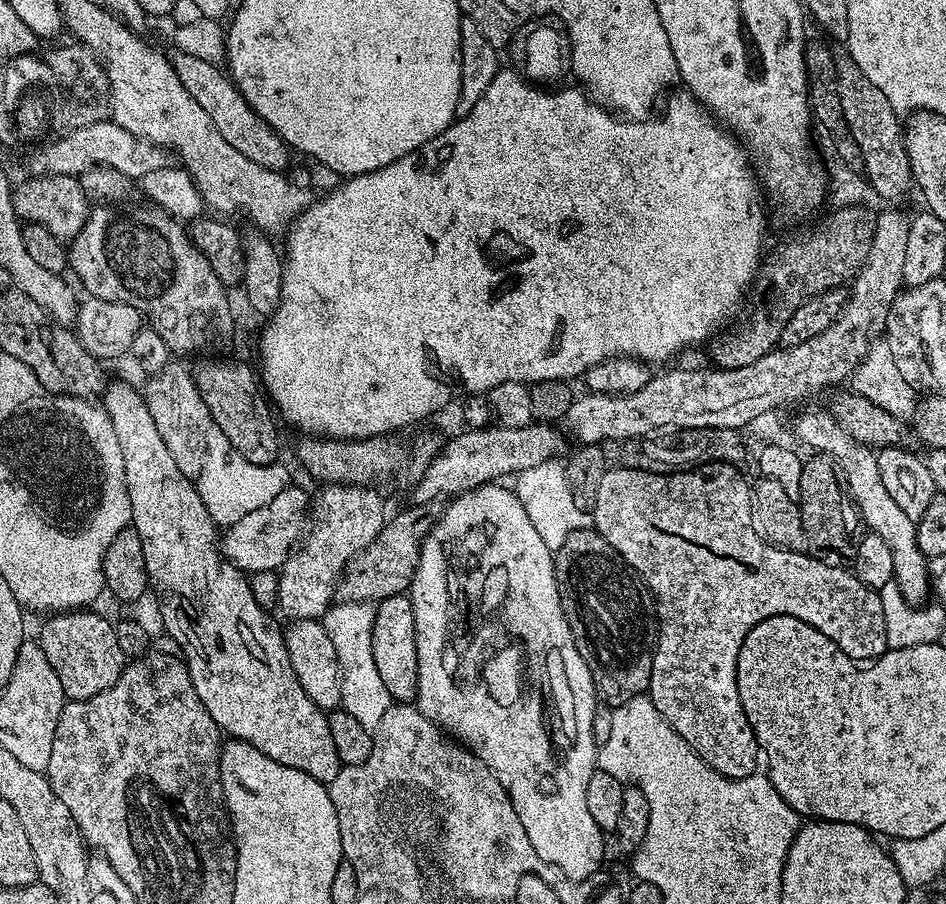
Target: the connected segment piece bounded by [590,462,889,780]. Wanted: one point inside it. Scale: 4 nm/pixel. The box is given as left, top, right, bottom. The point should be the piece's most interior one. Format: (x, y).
(689, 535)

